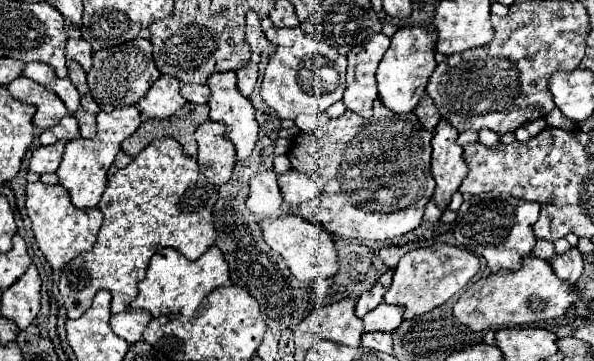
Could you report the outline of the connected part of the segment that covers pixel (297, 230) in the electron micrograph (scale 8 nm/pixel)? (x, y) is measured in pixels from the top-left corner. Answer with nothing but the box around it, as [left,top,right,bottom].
[261,215,339,281]

